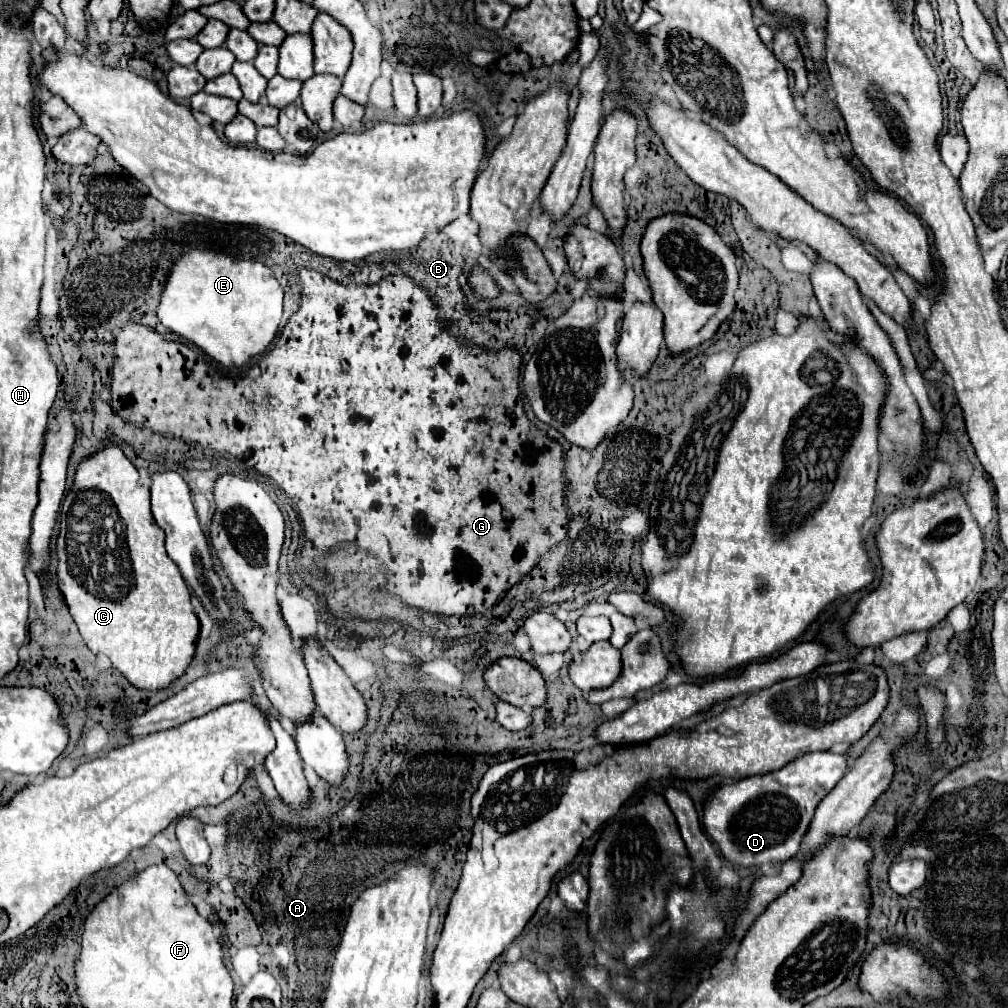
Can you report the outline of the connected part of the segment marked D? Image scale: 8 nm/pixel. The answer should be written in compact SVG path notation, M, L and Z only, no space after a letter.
M817 751L809 755L801 755L789 761L785 767L767 773L745 777L737 783L729 783L721 787L709 801L705 803L705 829L707 835L719 845L721 853L739 865L763 865L769 861L789 861L801 849L801 841L809 829L813 813L825 793L837 785L837 781L847 771L847 755L833 751Z

